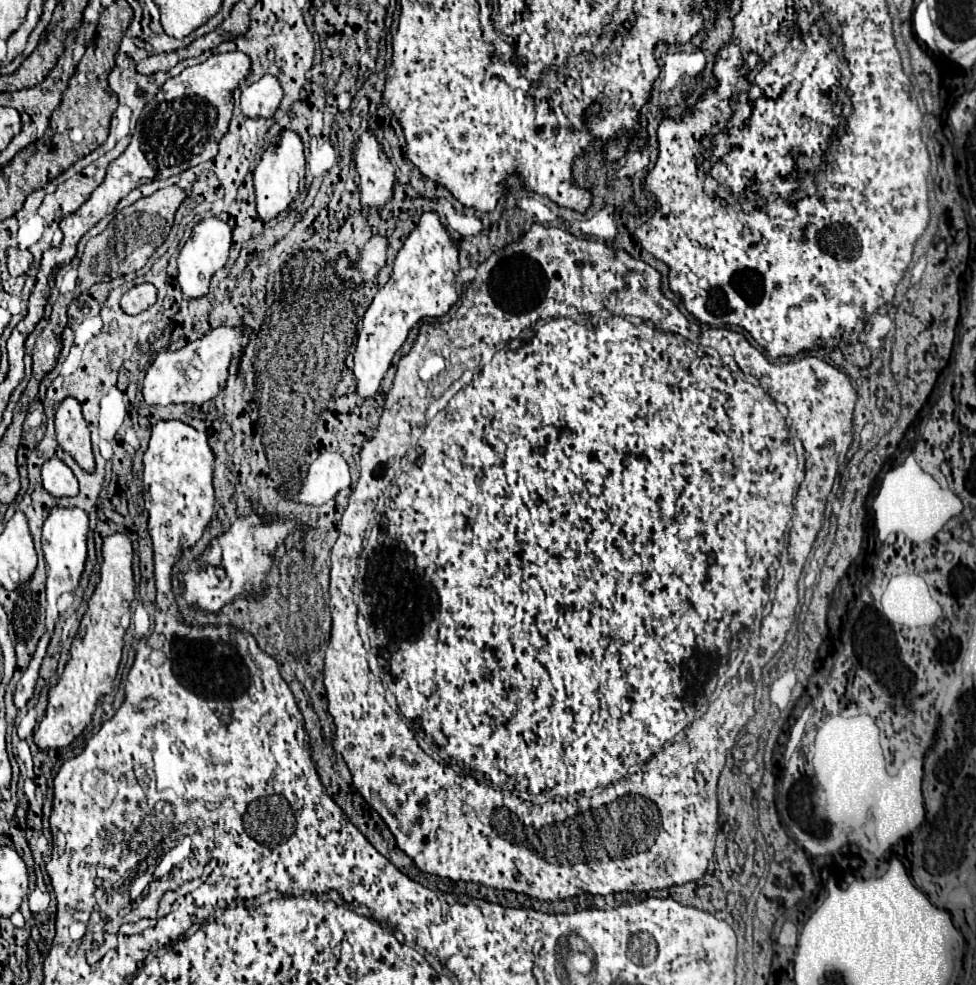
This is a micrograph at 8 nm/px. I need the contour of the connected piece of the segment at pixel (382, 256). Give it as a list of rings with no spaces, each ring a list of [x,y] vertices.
[[[378,233],[372,235],[364,247],[360,263],[356,267],[348,267],[346,279],[354,285],[374,279],[376,273],[386,265],[386,253],[388,253],[388,239]]]

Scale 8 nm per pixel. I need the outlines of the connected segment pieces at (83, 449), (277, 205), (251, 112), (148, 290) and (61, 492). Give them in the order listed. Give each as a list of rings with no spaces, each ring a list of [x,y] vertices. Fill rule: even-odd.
[[[66,397],[56,407],[54,423],[56,423],[58,445],[66,453],[70,453],[82,469],[94,471],[94,455],[92,455],[92,447],[90,447],[90,429],[86,425],[86,421],[82,419],[80,403],[74,397]]]
[[[282,129],[278,143],[270,145],[254,171],[254,191],[256,191],[256,209],[260,219],[272,219],[282,213],[298,195],[300,179],[304,177],[304,143],[300,135],[292,129]]]
[[[262,75],[256,83],[242,87],[240,109],[244,117],[272,117],[282,101],[282,87],[274,75]]]
[[[142,283],[142,285],[136,285],[122,295],[120,307],[128,315],[136,315],[136,313],[142,313],[144,309],[148,309],[150,305],[154,305],[154,301],[156,301],[154,285]]]
[[[48,459],[42,467],[44,489],[54,497],[68,497],[78,493],[78,481],[72,469],[60,459]]]

